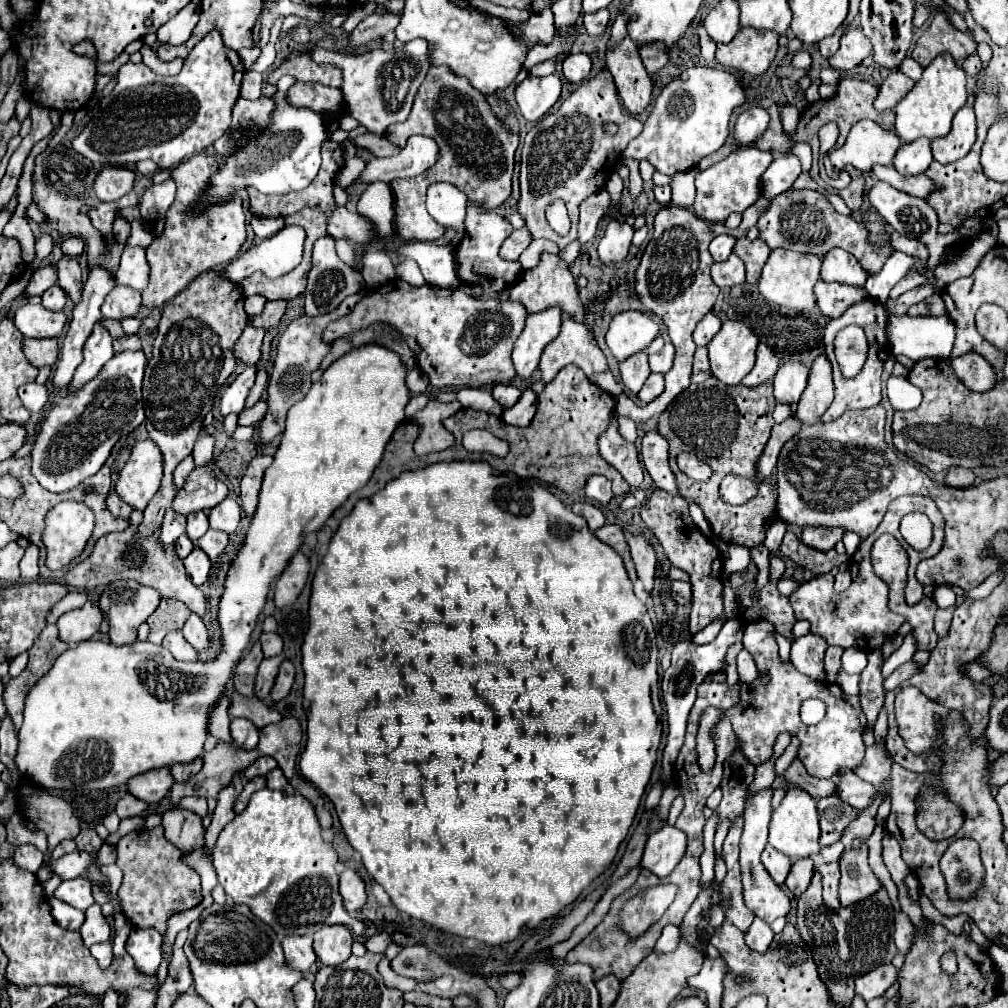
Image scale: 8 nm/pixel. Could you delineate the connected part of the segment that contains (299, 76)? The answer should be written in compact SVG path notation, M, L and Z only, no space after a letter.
M308 52L288 56L288 60L284 60L274 72L270 72L268 82L276 84L276 80L280 80L284 74L290 74L296 80L304 82L322 82L334 88L342 86L342 72L332 64L316 64Z

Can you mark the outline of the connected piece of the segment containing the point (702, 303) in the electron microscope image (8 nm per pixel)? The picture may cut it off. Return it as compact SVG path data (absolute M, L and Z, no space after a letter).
M668 204L656 214L654 236L648 242L642 262L636 270L636 292L640 296L644 310L650 310L652 314L662 318L664 324L668 326L670 340L676 348L676 358L672 370L666 374L666 390L662 392L662 396L658 396L644 408L636 410L636 404L626 394L620 394L616 398L616 412L620 416L632 418L634 422L648 422L650 418L658 418L670 406L670 402L690 386L692 356L696 350L692 342L692 332L696 324L702 320L702 316L706 316L706 312L712 310L718 296L718 286L710 278L712 258L708 252L708 244L718 234L742 234L742 232L730 230L718 222L710 224L694 216L694 212L688 206Z

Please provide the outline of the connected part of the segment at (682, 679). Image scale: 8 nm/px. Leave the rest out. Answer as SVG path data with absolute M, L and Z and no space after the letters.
M724 622L724 626L720 630L720 634L716 636L714 644L698 646L692 640L686 640L686 638L678 638L674 642L674 646L672 646L672 664L670 664L670 668L662 676L662 696L664 696L666 708L668 708L668 744L664 748L664 760L662 760L664 774L672 772L672 766L674 766L674 760L678 756L678 750L682 748L688 712L690 712L694 700L696 700L696 686L708 674L718 672L722 668L722 662L724 662L728 646L734 644L734 642L740 642L742 640L742 632L744 632L742 622Z

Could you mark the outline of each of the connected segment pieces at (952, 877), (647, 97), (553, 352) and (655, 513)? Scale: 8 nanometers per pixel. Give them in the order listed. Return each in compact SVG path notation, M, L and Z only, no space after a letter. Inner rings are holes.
M970 838L954 840L944 852L940 860L940 868L946 878L948 892L954 898L970 898L978 890L982 876L984 876L980 854L978 854L978 844ZM962 872L968 872L966 882L962 882L960 878Z
M626 36L616 48L608 50L606 66L616 82L624 108L630 114L644 112L652 102L652 78L638 56L638 46Z
M564 316L560 336L544 348L540 358L540 372L544 382L550 382L568 364L582 368L586 376L608 370L602 350L586 330L586 326L574 322L570 316Z
M652 486L652 494L640 506L640 518L652 530L652 534L658 538L658 542L664 548L672 566L678 566L690 574L692 594L694 594L692 612L690 612L690 632L692 634L700 632L702 628L706 628L712 620L716 620L724 612L722 598L720 598L720 592L722 592L722 580L720 580L722 554L696 528L696 524L692 522L692 518L688 514L688 502L682 496L674 496L658 486Z

